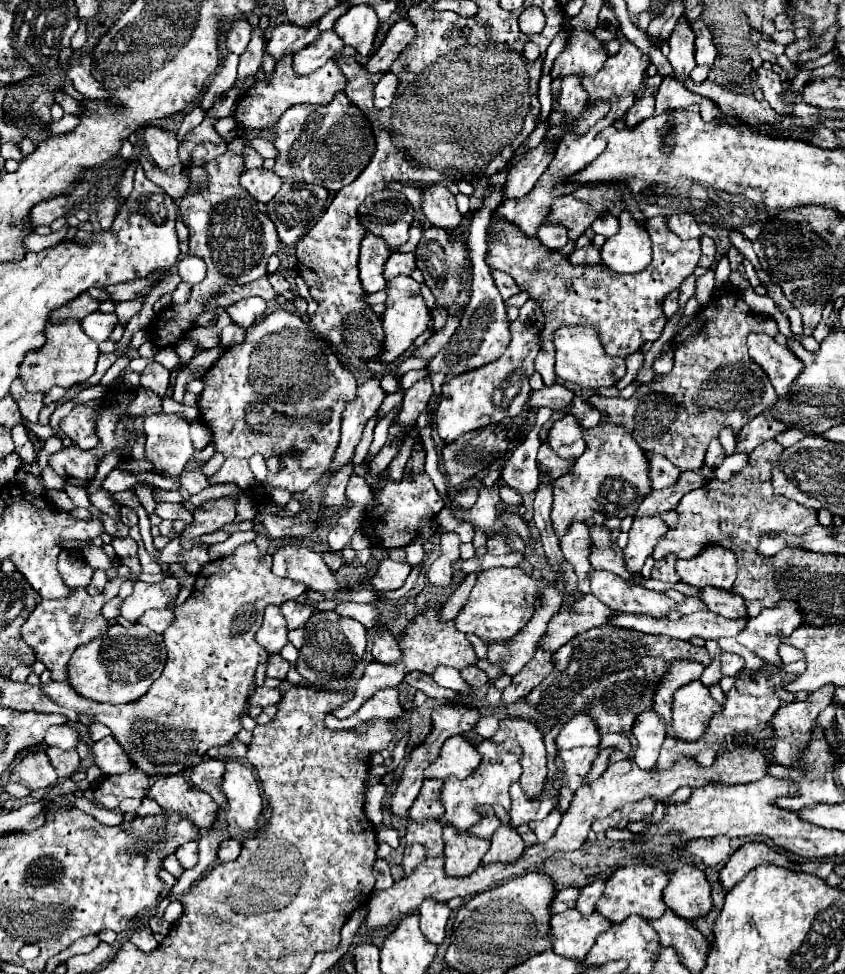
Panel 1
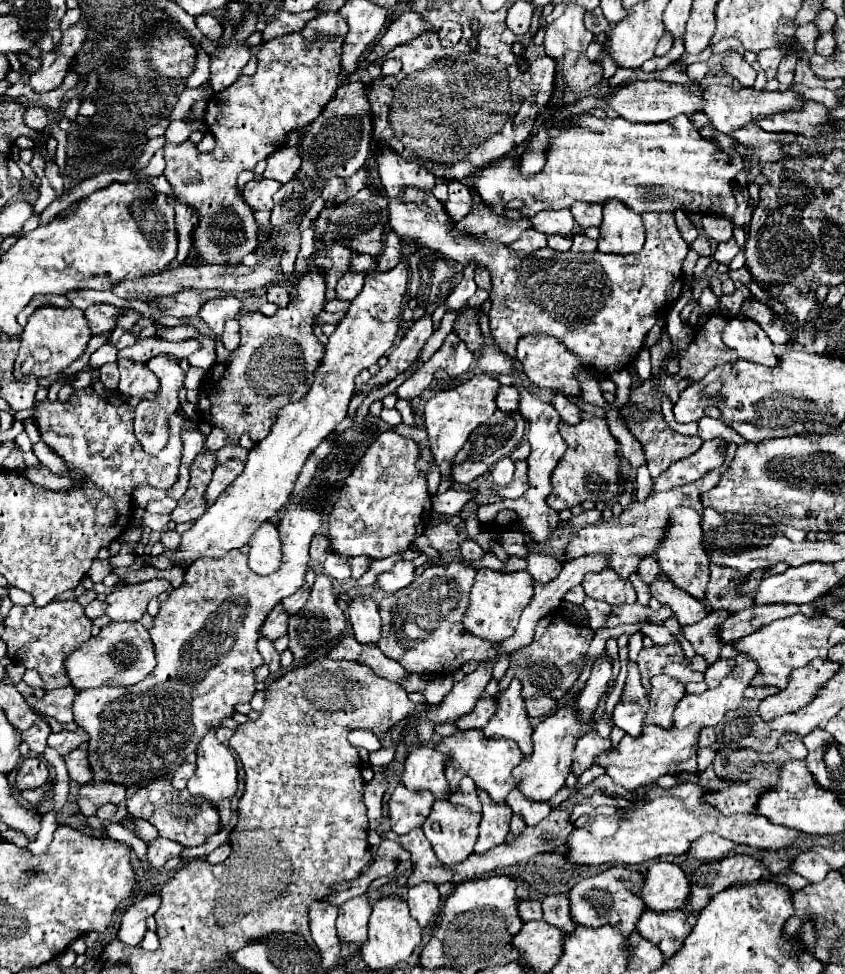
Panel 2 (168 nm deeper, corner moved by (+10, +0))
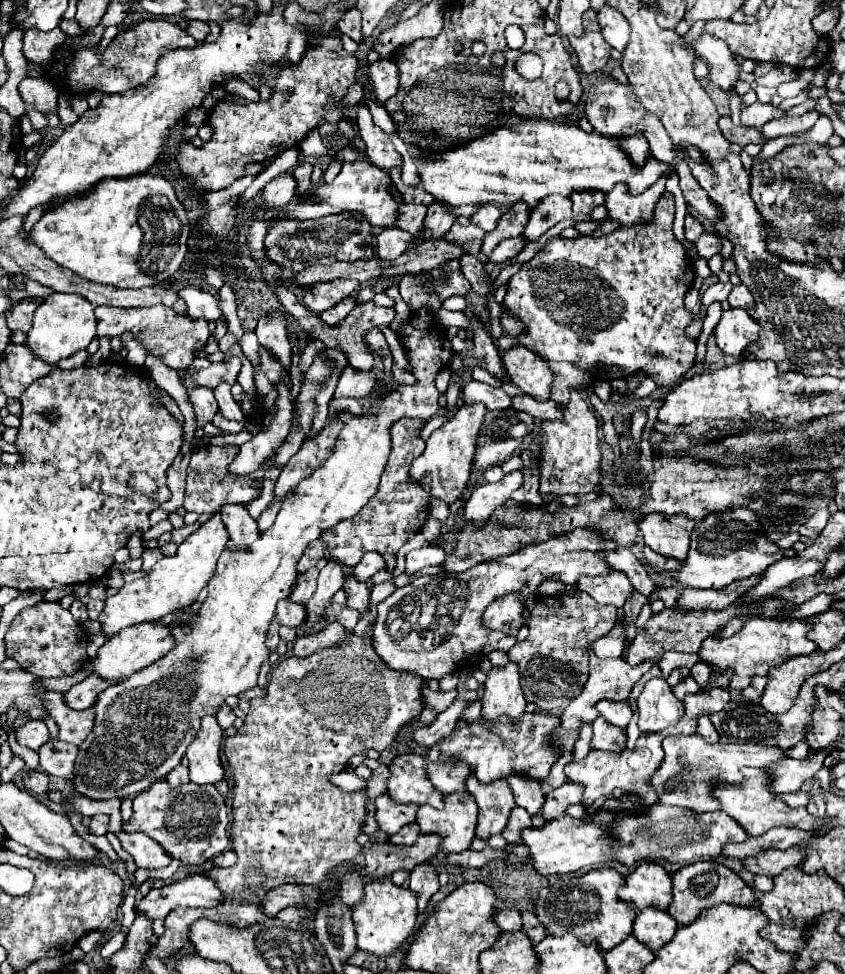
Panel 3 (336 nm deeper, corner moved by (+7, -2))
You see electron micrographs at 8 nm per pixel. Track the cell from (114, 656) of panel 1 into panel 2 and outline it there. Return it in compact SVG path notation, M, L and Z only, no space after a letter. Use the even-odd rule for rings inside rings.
M108 623L100 629L96 637L90 637L84 645L80 645L74 653L68 655L66 675L76 689L92 689L92 687L130 687L152 673L156 667L154 647L150 633L134 623Z

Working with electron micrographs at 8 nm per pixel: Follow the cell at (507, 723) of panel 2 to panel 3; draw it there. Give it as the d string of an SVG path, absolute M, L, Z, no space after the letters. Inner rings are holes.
M509 661L505 667L491 667L483 689L481 703L485 719L497 719L503 713L513 719L521 719L525 713L525 697L515 663Z

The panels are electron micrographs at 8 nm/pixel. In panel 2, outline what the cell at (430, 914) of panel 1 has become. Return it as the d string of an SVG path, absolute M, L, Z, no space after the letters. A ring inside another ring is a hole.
M414 885L408 889L408 907L410 915L420 923L422 929L426 929L440 911L440 893L436 885Z

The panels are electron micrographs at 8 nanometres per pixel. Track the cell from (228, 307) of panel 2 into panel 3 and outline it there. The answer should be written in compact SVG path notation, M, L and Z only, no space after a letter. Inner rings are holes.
M185 287L177 295L185 301L189 317L193 319L203 317L205 321L217 321L221 317L221 311L217 307L217 297L211 295L209 291L197 287Z

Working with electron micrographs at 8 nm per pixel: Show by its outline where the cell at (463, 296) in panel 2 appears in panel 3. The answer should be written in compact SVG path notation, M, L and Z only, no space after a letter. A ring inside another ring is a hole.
M523 201L515 203L515 205L501 217L497 229L485 235L485 239L483 239L483 253L489 255L489 253L493 251L493 247L495 247L499 241L503 241L503 239L523 235L527 221L529 221L529 207L527 207L527 203L523 203Z

